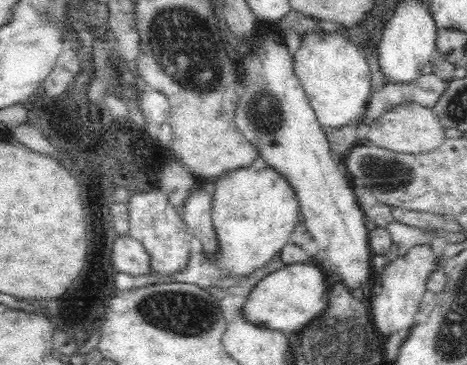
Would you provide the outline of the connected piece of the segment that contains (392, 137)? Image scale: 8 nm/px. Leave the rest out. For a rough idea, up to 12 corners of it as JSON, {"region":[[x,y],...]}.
{"region":[[404,102],[368,125],[363,141],[420,154],[447,139],[433,107]]}

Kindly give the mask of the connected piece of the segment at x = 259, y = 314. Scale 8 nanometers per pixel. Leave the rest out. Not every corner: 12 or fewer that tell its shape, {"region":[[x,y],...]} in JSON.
{"region":[[286,264],[241,306],[252,324],[290,336],[328,304],[318,264]]}

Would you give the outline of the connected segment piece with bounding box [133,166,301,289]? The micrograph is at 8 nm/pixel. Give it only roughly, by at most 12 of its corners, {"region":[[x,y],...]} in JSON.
{"region":[[268,166],[215,184],[217,255],[190,254],[159,282],[224,286],[266,266],[301,220],[291,184]]}

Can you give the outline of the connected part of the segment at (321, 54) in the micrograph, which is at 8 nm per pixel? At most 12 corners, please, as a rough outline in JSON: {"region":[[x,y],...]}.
{"region":[[338,28],[304,34],[294,73],[320,127],[361,116],[364,52]]}

